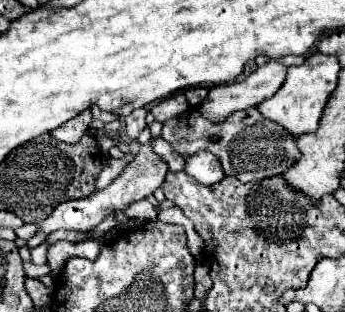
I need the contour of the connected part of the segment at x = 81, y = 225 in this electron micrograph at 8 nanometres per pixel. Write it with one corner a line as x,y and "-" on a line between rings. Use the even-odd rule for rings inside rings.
149,143
141,145
141,151
137,153
135,163
131,163
131,167
129,167
123,175
119,175
109,187
105,187
103,191
95,191
95,193
89,195
87,199
65,201
65,203
57,205
55,211
53,211
47,219
39,221
39,223
37,223
39,231
27,241
27,247
33,249
33,247
41,245
41,243
47,239
47,235
51,235
51,233
57,231
57,229
73,229
73,231
91,231
91,229
95,229
95,227
97,227
101,221
105,221
109,215
113,215
113,213
117,213
117,211
125,211
131,203
141,201
141,199
145,199
147,195
151,195
155,189
159,189
161,183
163,183
163,179
165,179
165,173
167,173
167,163
151,151
151,145
149,145

